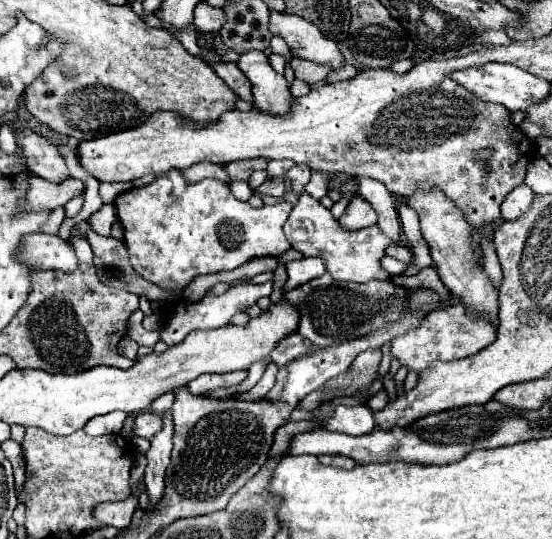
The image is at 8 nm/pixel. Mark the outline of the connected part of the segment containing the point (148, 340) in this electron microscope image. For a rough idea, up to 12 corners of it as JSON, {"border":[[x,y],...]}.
{"border":[[135,310],[127,320],[127,334],[139,346],[155,346],[161,331],[141,326],[143,312]]}

